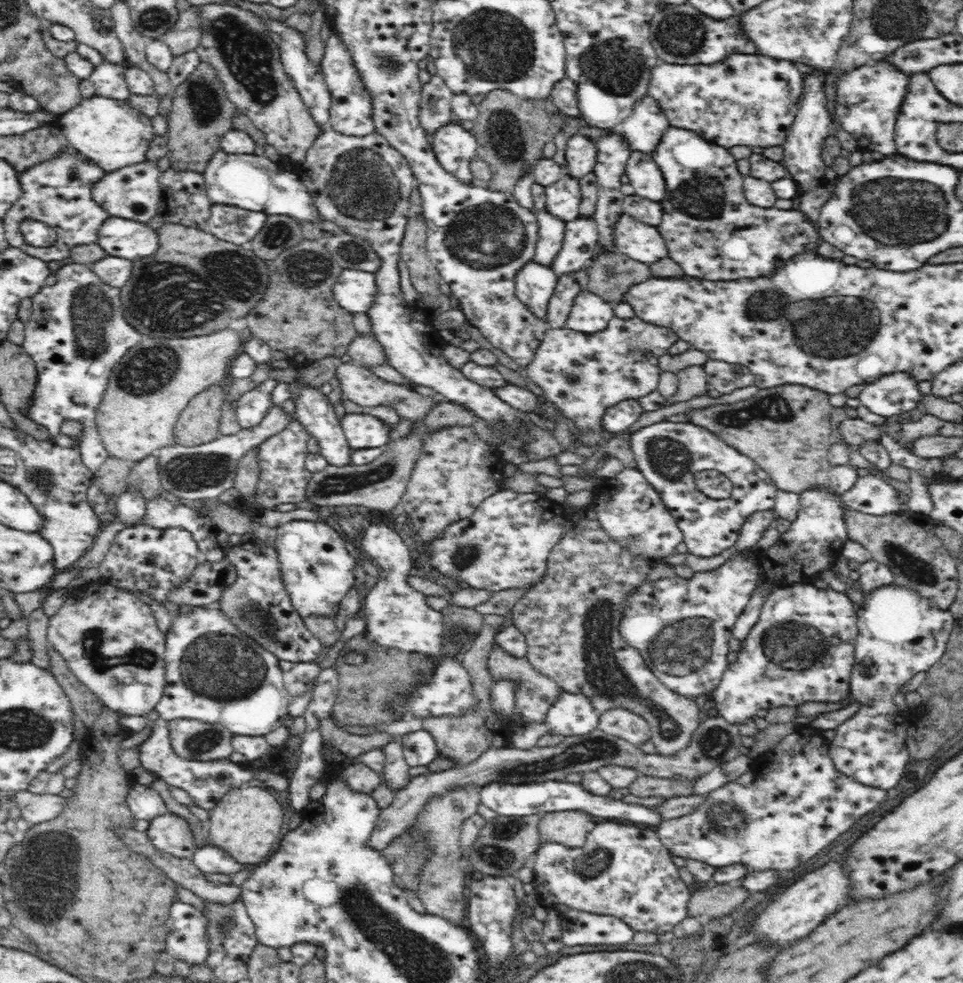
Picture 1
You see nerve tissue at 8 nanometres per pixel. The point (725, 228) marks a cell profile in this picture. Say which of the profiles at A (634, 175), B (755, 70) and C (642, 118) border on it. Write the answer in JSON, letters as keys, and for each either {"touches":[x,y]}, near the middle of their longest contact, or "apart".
{"A":{"touches":[661,174]},"B":{"touches":[699,135]},"C":{"touches":[660,139]}}

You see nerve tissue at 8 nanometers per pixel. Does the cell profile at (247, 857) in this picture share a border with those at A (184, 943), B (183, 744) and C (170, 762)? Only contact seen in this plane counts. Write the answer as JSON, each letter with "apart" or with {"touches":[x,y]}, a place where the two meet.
{"A":"apart","B":"apart","C":{"touches":[224,795]}}

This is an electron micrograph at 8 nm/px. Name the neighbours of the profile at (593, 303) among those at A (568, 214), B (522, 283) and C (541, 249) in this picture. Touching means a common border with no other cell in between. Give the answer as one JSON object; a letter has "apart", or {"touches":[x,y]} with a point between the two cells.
{"A":"apart","B":"apart","C":"apart"}

